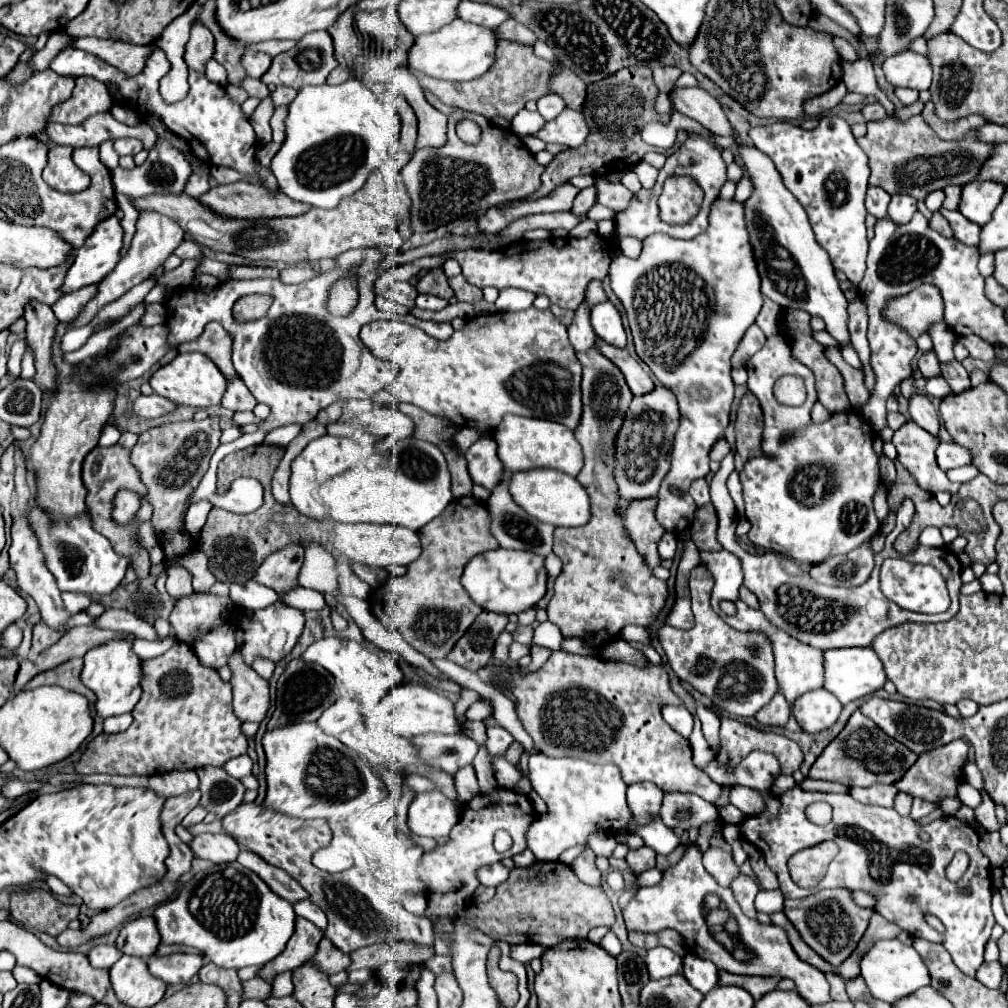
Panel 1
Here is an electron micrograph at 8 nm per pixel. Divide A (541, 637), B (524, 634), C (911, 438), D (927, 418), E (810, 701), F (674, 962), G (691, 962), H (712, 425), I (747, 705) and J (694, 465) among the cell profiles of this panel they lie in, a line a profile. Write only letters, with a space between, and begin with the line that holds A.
A
B
C
D
E
F
G
H J
I

